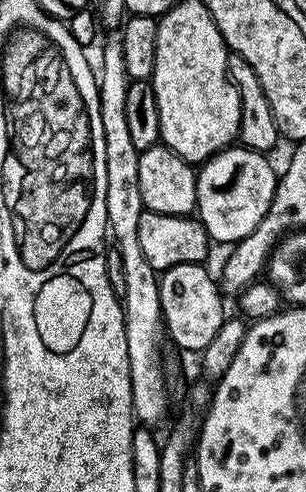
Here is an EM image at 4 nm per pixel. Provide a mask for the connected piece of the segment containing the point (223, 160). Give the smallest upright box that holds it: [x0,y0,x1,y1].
[196,146,277,246]

